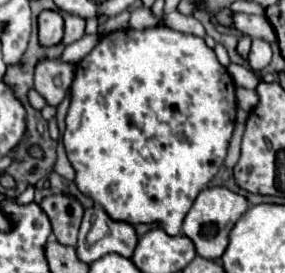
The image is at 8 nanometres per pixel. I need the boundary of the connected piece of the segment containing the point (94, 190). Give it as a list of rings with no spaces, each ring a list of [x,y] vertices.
[[[166,25],[148,27],[142,31],[136,29],[120,29],[112,31],[108,35],[102,35],[98,45],[76,65],[76,77],[70,87],[70,107],[66,115],[66,133],[64,133],[64,147],[68,153],[68,159],[76,171],[76,187],[80,193],[90,197],[92,201],[100,203],[104,211],[114,221],[124,221],[130,225],[138,223],[158,223],[168,235],[180,235],[182,221],[192,207],[196,195],[210,183],[210,179],[218,173],[218,169],[224,163],[226,149],[234,131],[236,121],[236,85],[228,71],[218,63],[214,51],[204,43],[204,39],[188,33],[174,31]]]

